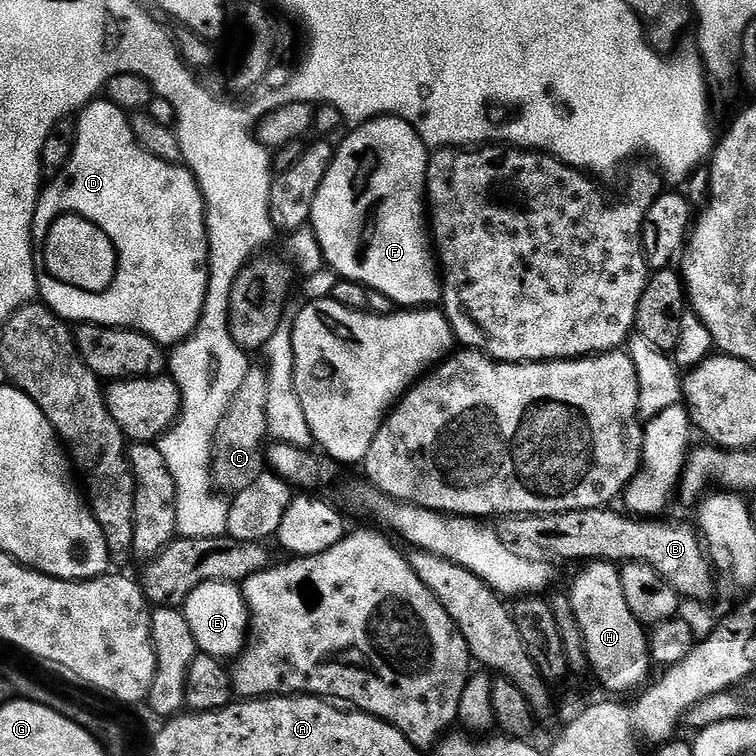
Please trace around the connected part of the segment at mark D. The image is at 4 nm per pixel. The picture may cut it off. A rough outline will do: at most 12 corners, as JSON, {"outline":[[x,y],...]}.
{"outline":[[80,109],[36,204],[61,320],[181,344],[206,306],[196,175]]}

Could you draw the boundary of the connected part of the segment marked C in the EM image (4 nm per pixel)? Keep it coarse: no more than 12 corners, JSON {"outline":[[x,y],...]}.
{"outline":[[249,367],[212,446],[212,483],[266,471],[268,373]]}

